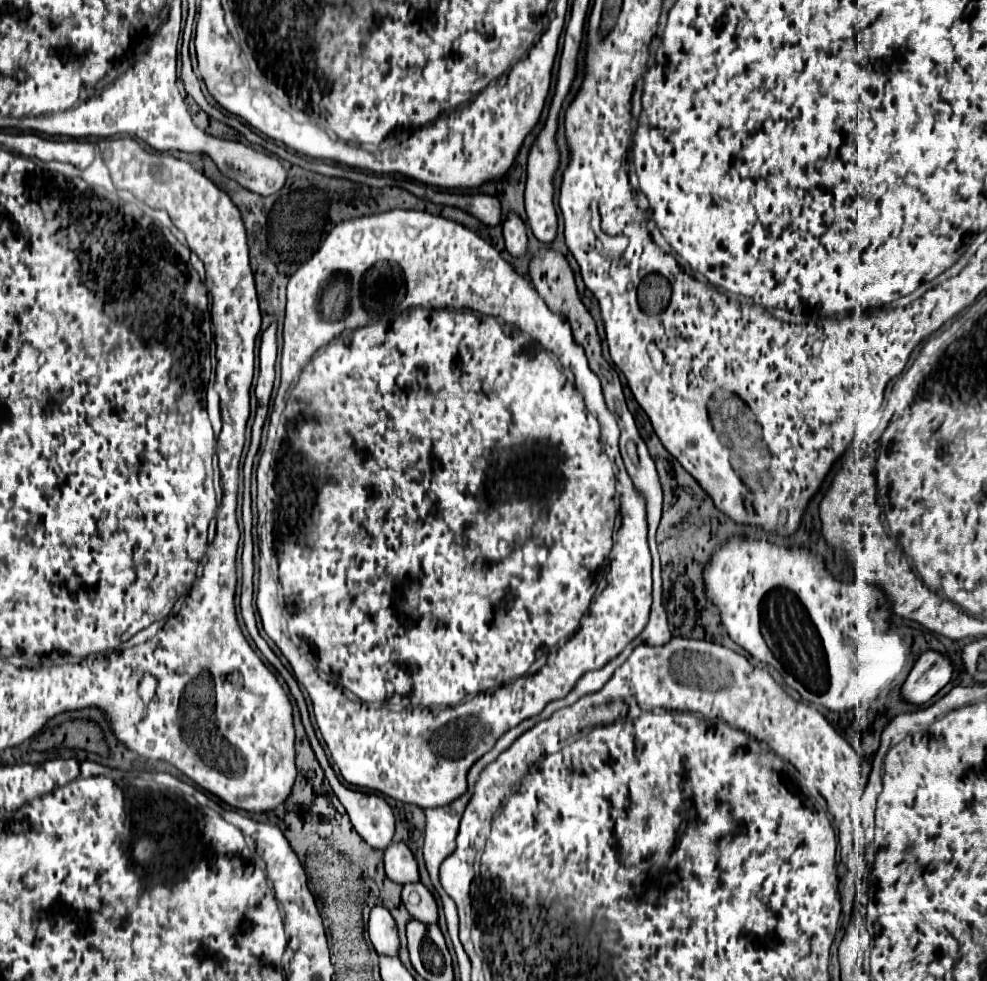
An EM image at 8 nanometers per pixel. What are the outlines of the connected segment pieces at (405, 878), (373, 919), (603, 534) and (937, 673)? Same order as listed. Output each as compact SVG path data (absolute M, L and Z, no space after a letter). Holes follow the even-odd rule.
M390 843L384 849L384 865L386 865L386 875L400 885L420 879L416 859L404 843Z
M374 905L370 909L370 921L368 921L368 933L370 941L376 949L376 953L384 955L398 955L398 929L396 923L386 907Z
M390 209L390 211L384 211L384 213L370 213L370 215L360 215L360 217L350 217L350 219L344 219L340 223L336 223L336 227L330 231L330 235L326 237L326 241L322 243L322 247L312 255L310 261L306 261L292 277L290 277L287 289L286 289L287 303L285 308L284 327L283 327L283 349L282 349L282 381L280 381L280 389L278 389L278 401L282 399L282 395L286 395L288 387L292 387L296 381L298 381L298 375L300 375L300 381L296 383L296 387L290 391L288 395L288 403L283 400L277 407L277 410L282 412L286 405L286 413L284 413L284 421L280 425L280 431L278 431L278 439L276 439L276 449L274 449L274 465L270 467L270 471L266 473L264 477L264 483L258 485L258 539L260 539L260 576L259 576L259 588L256 595L256 603L258 603L258 613L262 623L264 623L264 631L266 635L278 645L278 649L282 651L282 655L288 659L292 671L294 671L294 677L300 685L304 685L304 689L308 691L310 699L312 699L312 705L314 705L314 717L316 717L316 723L318 723L318 729L330 749L330 755L334 759L334 763L338 765L342 777L350 783L350 785L356 785L356 787L364 787L368 791L377 791L382 795L388 795L396 801L402 801L402 803L412 803L412 805L418 805L422 809L426 807L440 807L440 805L448 805L452 803L454 799L458 799L464 791L466 791L466 773L468 769L474 765L474 761L478 761L484 753L488 753L496 739L508 731L510 727L516 727L520 721L540 713L546 703L550 703L552 699L560 699L564 697L572 683L576 683L576 679L580 679L580 675L584 675L586 671L592 671L592 669L600 669L604 667L610 659L614 659L636 635L640 635L640 631L646 627L646 621L649 619L650 603L652 603L652 575L650 575L650 569L652 569L652 557L650 557L650 549L648 541L646 541L646 533L648 533L648 525L646 525L646 501L644 497L640 495L640 491L634 487L634 483L630 481L628 473L624 466L623 459L620 451L618 451L618 423L616 423L616 417L612 415L612 411L608 409L606 401L604 401L604 393L602 393L602 385L600 385L600 379L596 379L596 375L592 375L592 369L588 367L588 361L586 361L586 355L584 355L584 349L574 341L572 337L572 331L570 331L570 325L566 323L564 315L558 315L554 313L546 301L540 297L540 293L536 291L536 287L532 285L532 281L528 281L524 275L520 275L512 263L508 263L490 243L486 243L480 235L476 235L474 231L470 231L466 225L458 223L458 221L452 221L452 219L446 219L446 217L440 217L440 215L432 215L428 211L412 211L412 209ZM332 271L348 271L348 275L352 275L352 315L348 315L348 319L344 319L344 323L332 323L332 321L326 321L320 317L320 311L318 311L318 299L320 299L320 283L324 279L328 279L328 275L332 275ZM492 463L496 463L496 467L500 467L500 475L512 475L512 479L506 479L508 487L506 493L504 493L504 499L500 499L500 503L492 503ZM618 530L618 539L614 543L614 549L612 549L612 540L614 531ZM610 563L610 571L608 575L606 573L606 567ZM300 637L300 643L296 643L294 639Z
M926 651L916 659L914 669L902 687L902 695L906 701L922 705L930 701L942 687L946 687L952 681L952 675L954 663L946 655L938 651Z

